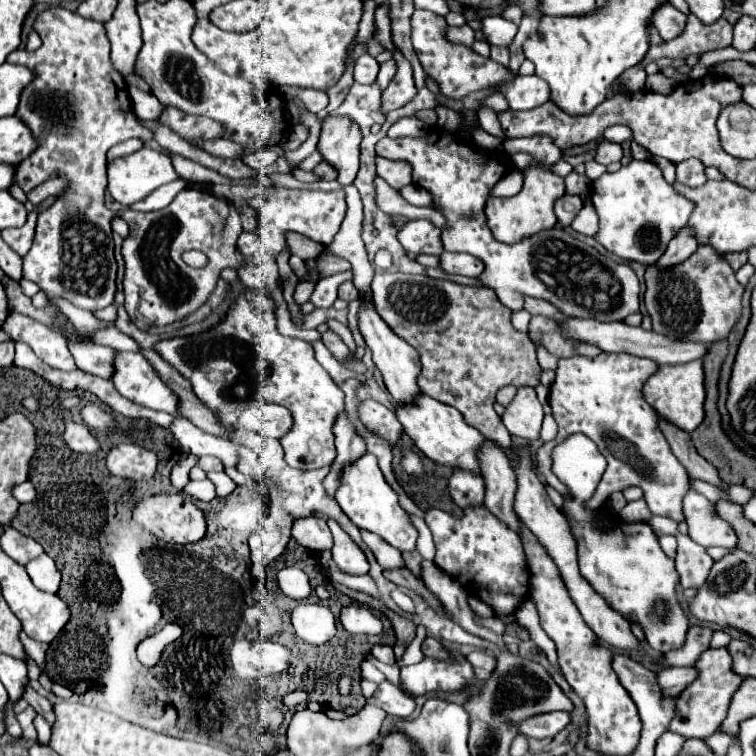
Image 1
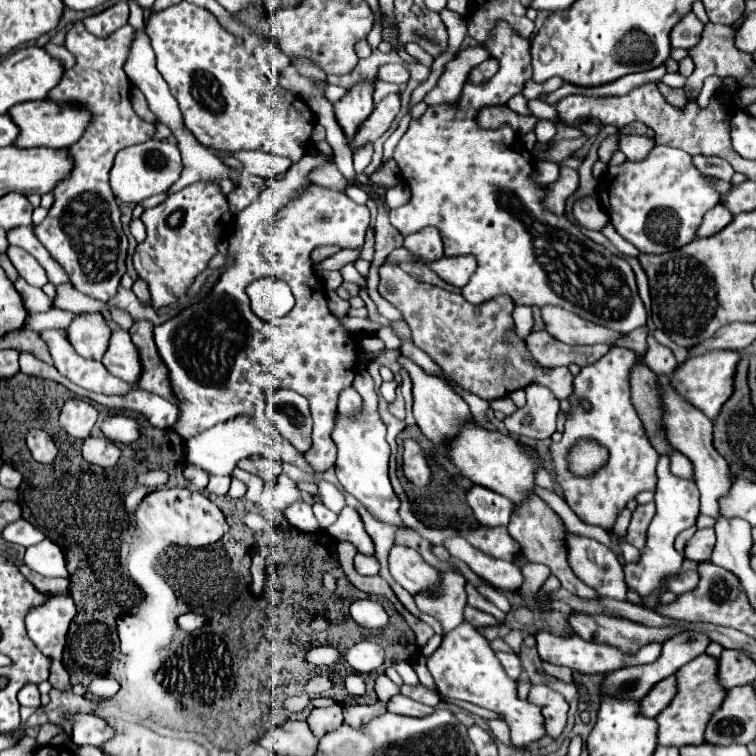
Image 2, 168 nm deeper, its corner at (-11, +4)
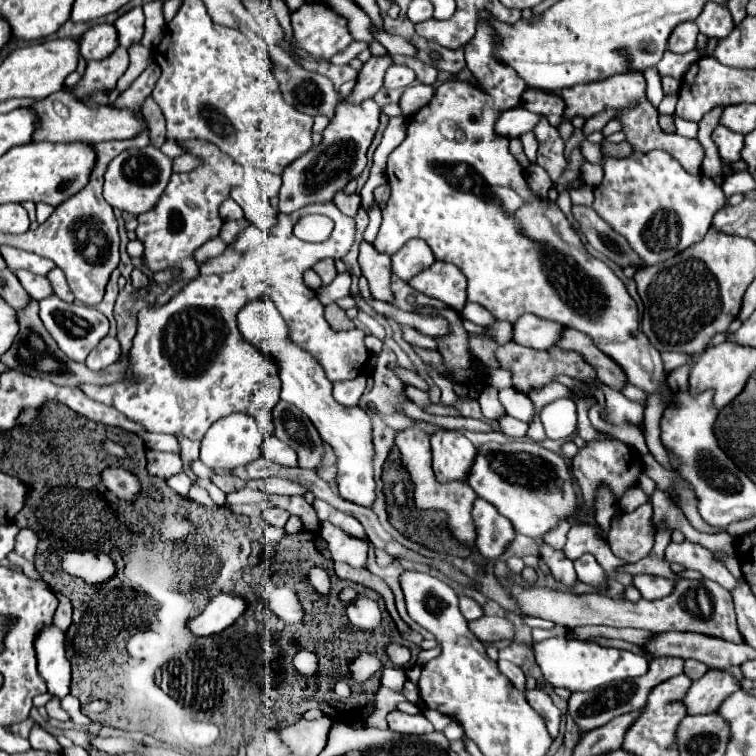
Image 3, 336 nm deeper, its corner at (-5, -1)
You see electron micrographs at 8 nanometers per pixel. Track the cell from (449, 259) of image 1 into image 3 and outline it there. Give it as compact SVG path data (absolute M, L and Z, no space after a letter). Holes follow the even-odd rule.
M435 262L431 268L409 280L409 284L413 284L417 292L433 296L457 312L461 312L467 304L467 278L455 264Z

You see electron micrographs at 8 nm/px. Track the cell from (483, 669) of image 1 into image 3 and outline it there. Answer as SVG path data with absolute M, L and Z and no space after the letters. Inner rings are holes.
M499 660L497 664L499 664L499 670L513 682L515 688L525 690L525 674L523 674L523 670L521 670L517 664L507 662L507 660Z

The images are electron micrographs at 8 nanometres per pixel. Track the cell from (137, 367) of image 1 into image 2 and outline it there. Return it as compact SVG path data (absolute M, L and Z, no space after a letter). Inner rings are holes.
M115 331L111 335L111 343L109 343L109 349L107 349L107 355L103 355L103 361L105 369L135 385L137 379L139 379L139 373L141 373L141 367L139 367L139 353L129 337L127 331Z

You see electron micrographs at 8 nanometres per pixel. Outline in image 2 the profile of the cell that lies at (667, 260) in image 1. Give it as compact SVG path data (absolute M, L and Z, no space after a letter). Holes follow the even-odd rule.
M719 203L719 205L715 205L715 207L703 217L703 223L699 225L697 237L709 237L709 235L715 235L715 233L721 231L723 227L727 227L731 221L733 221L731 211L727 211L727 207L725 207L723 203Z

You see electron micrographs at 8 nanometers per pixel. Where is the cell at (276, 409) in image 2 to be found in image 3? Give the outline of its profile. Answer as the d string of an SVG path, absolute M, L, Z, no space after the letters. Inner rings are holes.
M279 400L273 408L273 424L275 436L297 452L301 468L315 470L321 464L325 444L321 436L317 436L311 420L299 408Z

